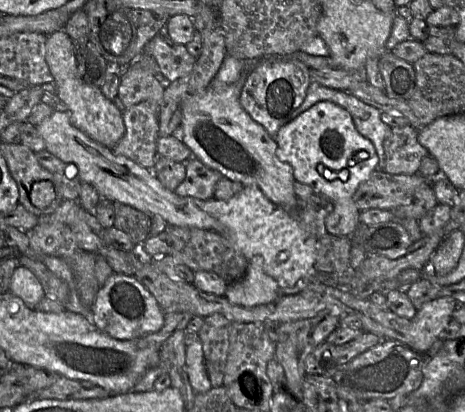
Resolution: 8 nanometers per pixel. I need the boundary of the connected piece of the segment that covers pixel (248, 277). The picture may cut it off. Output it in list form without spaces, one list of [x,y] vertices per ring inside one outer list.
[[[256,255],[248,260],[245,275],[227,285],[225,296],[232,304],[253,307],[272,302],[280,289],[277,281],[263,269],[262,256]]]

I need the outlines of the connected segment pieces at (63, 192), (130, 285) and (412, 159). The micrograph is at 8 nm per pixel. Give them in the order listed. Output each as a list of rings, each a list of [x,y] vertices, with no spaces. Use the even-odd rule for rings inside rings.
[[[36,152],[39,164],[53,174],[55,192],[57,188],[63,200],[77,200],[80,194],[81,181],[75,165],[67,164],[50,152]]]
[[[114,272],[99,288],[90,308],[90,319],[112,338],[134,340],[159,331],[164,325],[165,313],[155,297],[134,276]]]
[[[410,123],[391,128],[391,134],[383,143],[384,172],[400,175],[418,173],[422,159],[429,155],[418,141],[419,131]]]

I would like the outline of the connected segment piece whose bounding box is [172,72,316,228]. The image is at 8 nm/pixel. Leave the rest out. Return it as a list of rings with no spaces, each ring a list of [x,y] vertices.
[[[244,72],[238,81],[223,91],[206,89],[203,93],[188,97],[181,104],[182,119],[180,126],[172,135],[178,137],[193,153],[193,156],[204,165],[217,170],[224,177],[245,186],[257,186],[274,204],[300,216],[302,222],[316,228],[315,220],[306,222],[303,208],[294,190],[294,171],[291,165],[281,161],[276,154],[277,144],[265,128],[254,121],[240,104],[239,96],[244,85]]]

